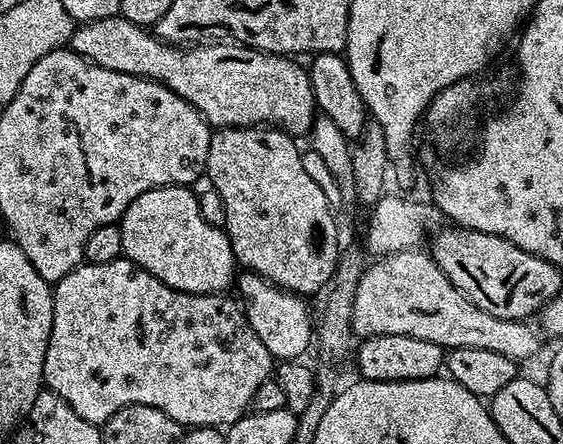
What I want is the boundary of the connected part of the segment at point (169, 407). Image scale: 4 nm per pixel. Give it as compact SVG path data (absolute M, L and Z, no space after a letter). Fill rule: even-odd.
M124 255L117 257L112 263L83 263L76 266L71 273L64 275L64 279L57 281L53 291L52 335L48 339L48 351L44 355L42 379L49 392L60 395L60 399L64 399L64 403L68 403L68 407L72 407L72 411L80 415L80 419L88 419L88 423L93 425L105 425L108 418L116 415L116 411L129 405L147 405L164 411L164 415L168 415L180 427L229 427L246 416L253 406L260 383L264 383L264 379L268 379L275 368L275 358L271 357L268 347L260 343L260 335L252 331L243 306L235 298L234 302L230 295L221 293L185 293L173 289Z

